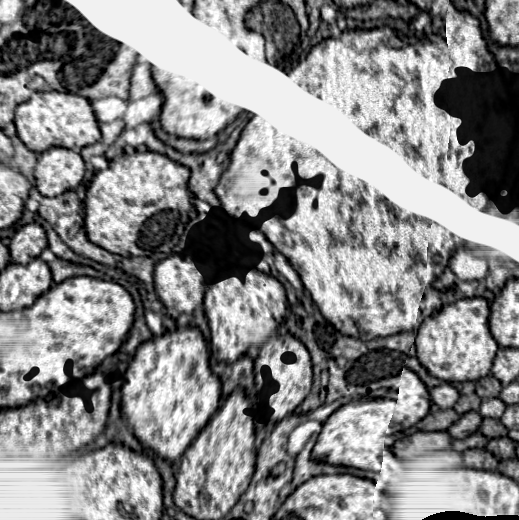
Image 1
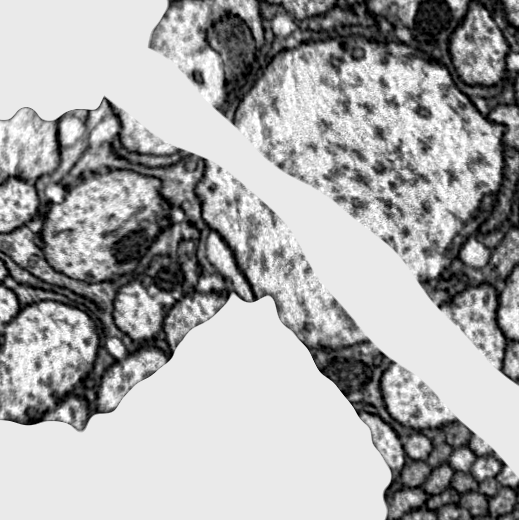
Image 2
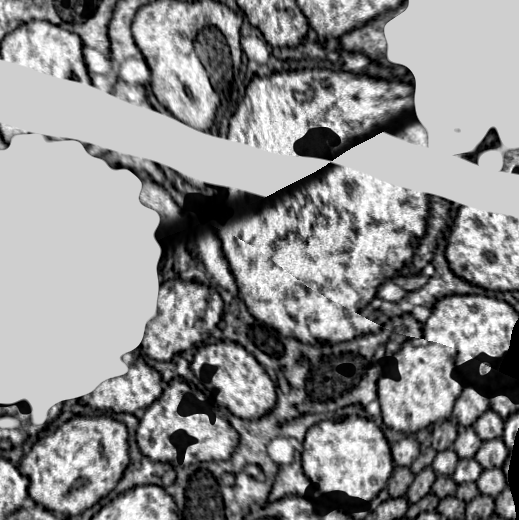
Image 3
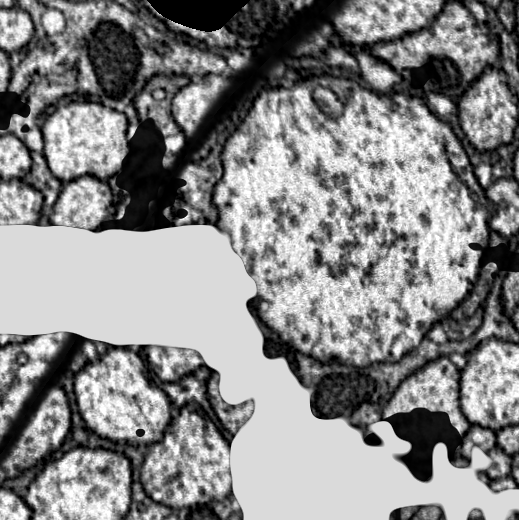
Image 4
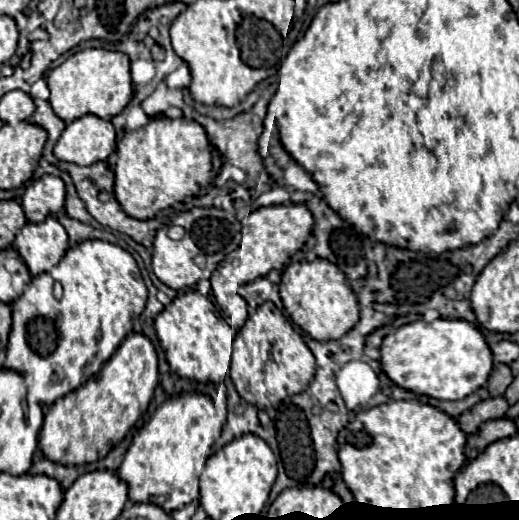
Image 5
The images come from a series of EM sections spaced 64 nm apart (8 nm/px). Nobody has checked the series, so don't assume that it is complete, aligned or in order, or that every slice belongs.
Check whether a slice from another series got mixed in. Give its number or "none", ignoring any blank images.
none

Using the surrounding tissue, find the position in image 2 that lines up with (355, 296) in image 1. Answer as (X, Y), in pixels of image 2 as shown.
(309, 310)

